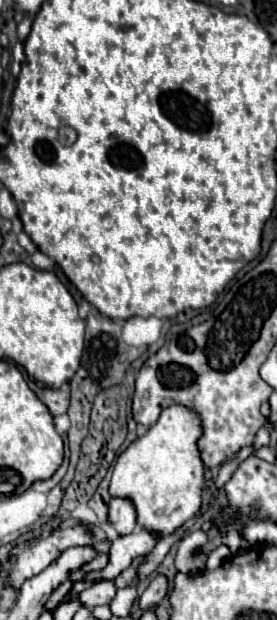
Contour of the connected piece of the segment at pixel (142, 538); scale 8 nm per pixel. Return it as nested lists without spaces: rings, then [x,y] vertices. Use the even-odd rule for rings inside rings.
[[[133,532],[133,534],[113,540],[111,562],[107,564],[107,570],[103,570],[103,578],[113,580],[119,572],[129,568],[129,564],[135,556],[151,552],[155,548],[155,544],[159,542],[159,538],[161,538],[159,532]]]

